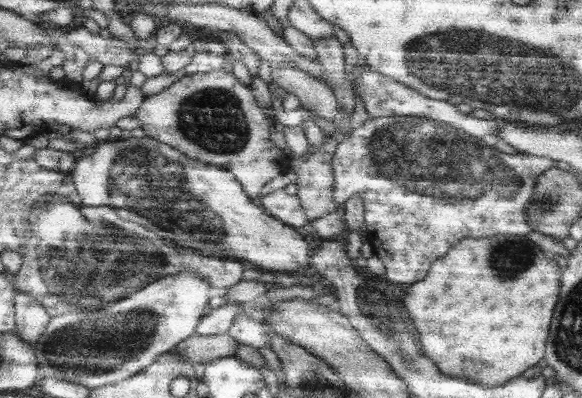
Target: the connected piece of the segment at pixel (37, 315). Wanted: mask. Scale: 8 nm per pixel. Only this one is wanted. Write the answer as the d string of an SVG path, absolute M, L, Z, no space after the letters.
M19 292L17 295L17 331L16 333L29 340L35 346L44 332L48 330L52 315L44 304L33 297Z

